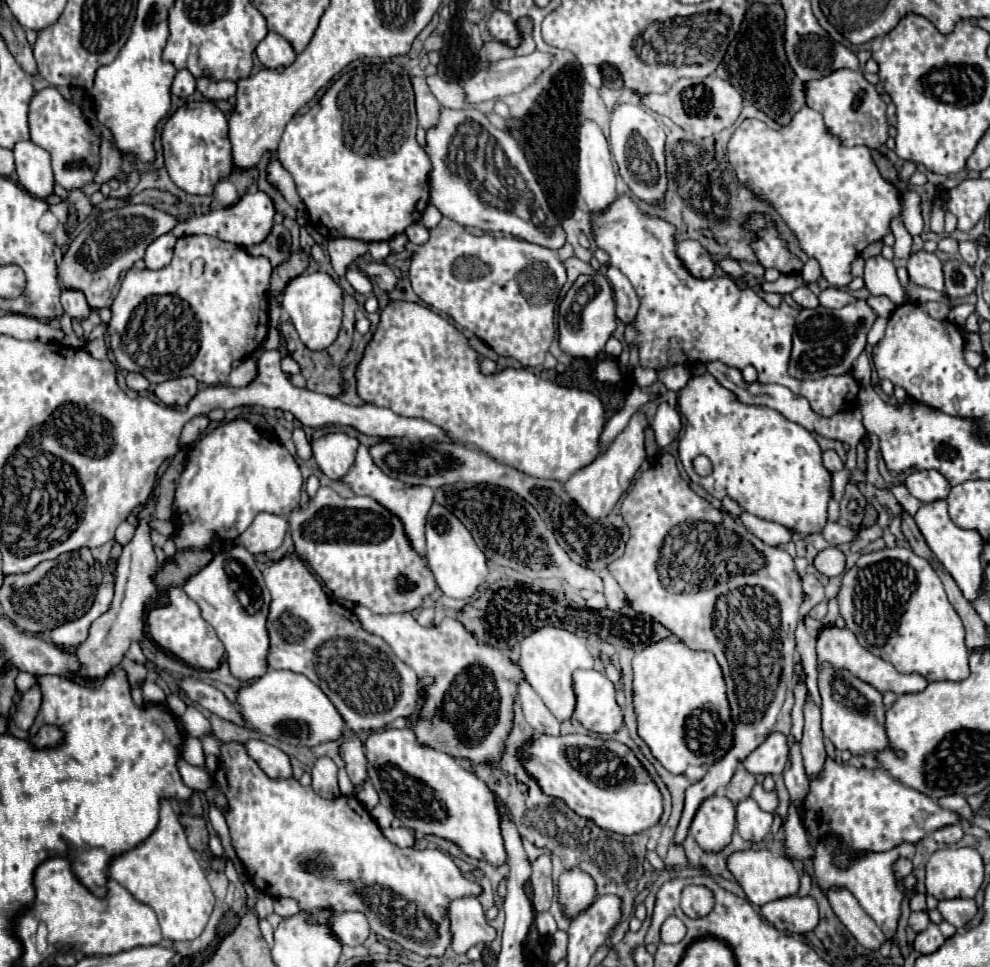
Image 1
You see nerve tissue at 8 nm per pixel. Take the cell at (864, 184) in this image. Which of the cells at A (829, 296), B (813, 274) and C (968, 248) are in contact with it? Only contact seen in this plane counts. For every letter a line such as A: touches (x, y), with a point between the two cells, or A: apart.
A: touches (838, 287)
B: touches (818, 264)
C: apart

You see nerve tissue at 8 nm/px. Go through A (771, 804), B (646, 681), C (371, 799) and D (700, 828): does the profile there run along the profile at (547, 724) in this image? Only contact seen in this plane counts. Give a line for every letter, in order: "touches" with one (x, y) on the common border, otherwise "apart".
A: apart
B: apart
C: apart
D: apart

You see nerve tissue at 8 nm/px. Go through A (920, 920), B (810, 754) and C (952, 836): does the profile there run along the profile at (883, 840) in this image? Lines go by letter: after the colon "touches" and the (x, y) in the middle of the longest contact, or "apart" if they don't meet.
A: apart
B: touches (821, 772)
C: touches (945, 826)

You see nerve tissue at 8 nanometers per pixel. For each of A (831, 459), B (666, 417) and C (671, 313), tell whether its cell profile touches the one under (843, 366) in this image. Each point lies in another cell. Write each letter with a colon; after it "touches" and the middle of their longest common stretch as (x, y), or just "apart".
A: apart
B: apart
C: touches (790, 355)

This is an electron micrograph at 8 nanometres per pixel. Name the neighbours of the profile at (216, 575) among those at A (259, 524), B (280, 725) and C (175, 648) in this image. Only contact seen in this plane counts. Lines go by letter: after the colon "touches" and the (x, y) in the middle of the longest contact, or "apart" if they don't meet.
A: touches (244, 548)
B: touches (255, 678)
C: touches (205, 620)

